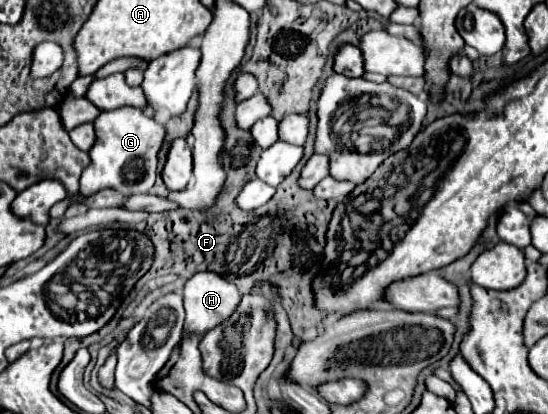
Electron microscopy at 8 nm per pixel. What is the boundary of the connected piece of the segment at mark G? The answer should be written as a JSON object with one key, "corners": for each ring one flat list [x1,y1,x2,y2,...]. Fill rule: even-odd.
{"corners":[[122,106,116,110,106,110,94,120,96,144,90,148,92,164,82,172,80,192,90,196,106,186,132,196,148,192,156,180,158,152,162,148,166,128,150,118,142,108]]}

